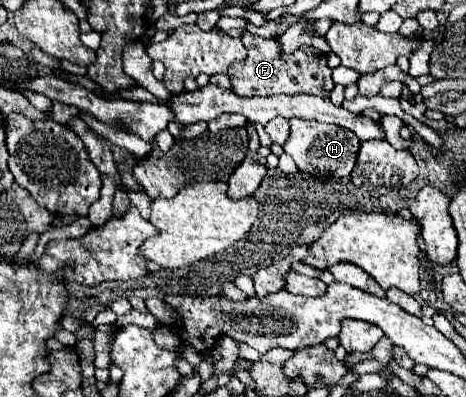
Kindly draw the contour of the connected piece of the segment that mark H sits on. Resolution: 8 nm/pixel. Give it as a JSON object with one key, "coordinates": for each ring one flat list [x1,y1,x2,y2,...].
{"coordinates":[[291,119,291,133,289,139,283,143,283,149,287,155,295,159,295,165,299,171,311,173,311,175,331,175,331,177,349,177,357,151,359,151,359,139,357,135,351,135,351,131,335,125,325,125,319,121,307,121,307,119]]}

